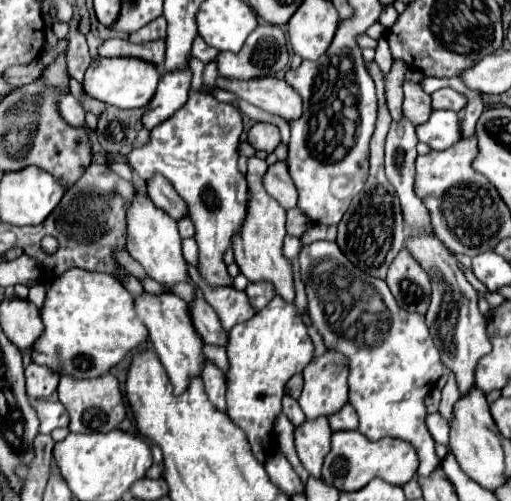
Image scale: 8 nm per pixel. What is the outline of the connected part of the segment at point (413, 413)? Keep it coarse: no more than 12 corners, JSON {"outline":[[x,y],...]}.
{"outline":[[337,242],[301,248],[309,318],[349,358],[359,432],[435,454],[425,316]]}

